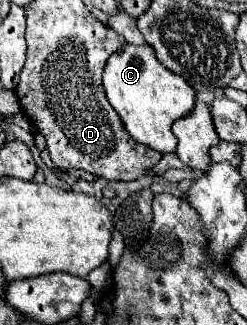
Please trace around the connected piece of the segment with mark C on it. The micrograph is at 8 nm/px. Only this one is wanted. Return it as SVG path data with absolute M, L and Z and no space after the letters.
M124 45L122 51L114 53L104 69L104 77L102 77L102 85L106 91L106 97L110 101L110 105L116 109L116 113L120 115L126 131L130 133L130 137L134 137L138 143L144 143L160 153L172 153L178 145L178 139L174 137L174 133L170 131L172 123L176 119L180 119L182 115L188 115L194 109L194 89L186 83L186 79L182 79L180 75L172 73L170 69L166 69L154 55L154 49L148 45Z

